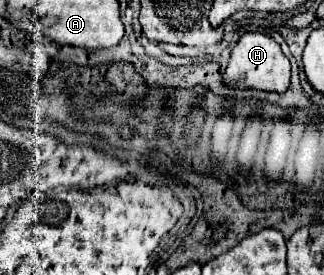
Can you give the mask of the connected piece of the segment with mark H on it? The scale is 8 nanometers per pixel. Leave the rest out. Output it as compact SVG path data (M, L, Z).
M247 31L241 35L237 45L231 51L231 59L227 71L223 73L223 81L237 89L263 89L263 91L287 91L291 81L291 63L283 55L281 45L259 31Z

